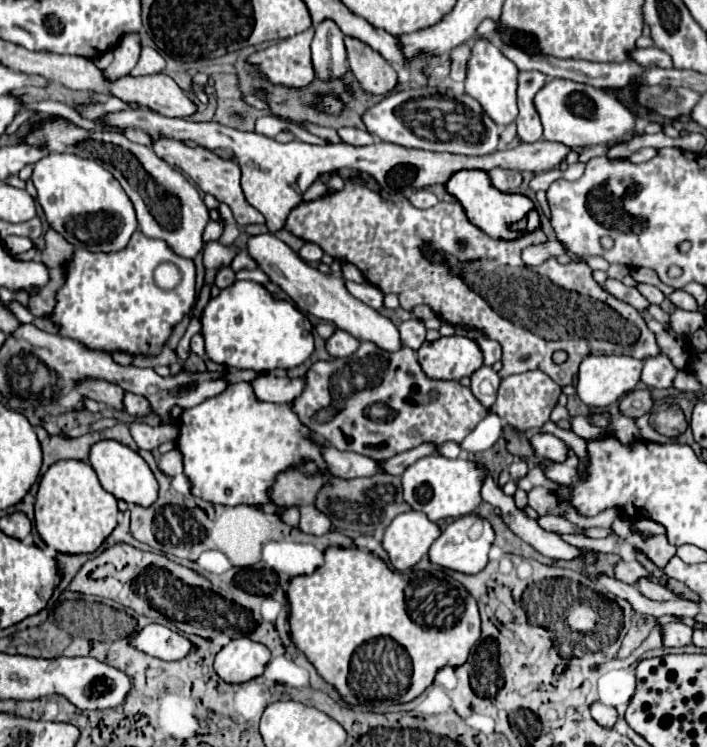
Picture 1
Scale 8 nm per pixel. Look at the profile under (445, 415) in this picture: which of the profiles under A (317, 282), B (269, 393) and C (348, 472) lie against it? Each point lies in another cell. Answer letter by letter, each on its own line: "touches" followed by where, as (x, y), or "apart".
A: touches (382, 348)
B: touches (302, 392)
C: touches (353, 452)

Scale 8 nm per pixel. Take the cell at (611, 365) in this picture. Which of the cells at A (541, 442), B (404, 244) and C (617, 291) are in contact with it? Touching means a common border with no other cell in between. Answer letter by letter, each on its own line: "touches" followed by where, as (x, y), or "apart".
A: apart
B: touches (604, 354)
C: apart

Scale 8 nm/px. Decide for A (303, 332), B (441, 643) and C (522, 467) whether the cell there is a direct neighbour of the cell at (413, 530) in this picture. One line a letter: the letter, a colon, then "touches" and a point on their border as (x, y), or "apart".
A: apart
B: touches (402, 571)
C: apart

